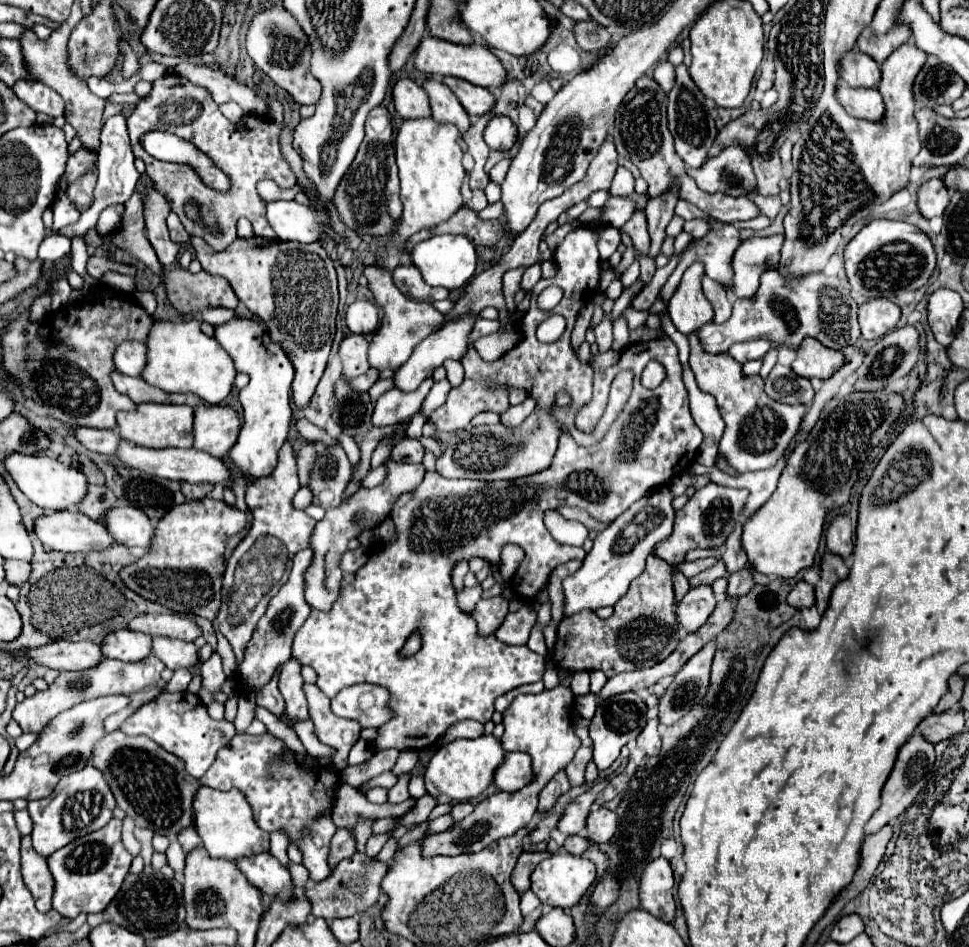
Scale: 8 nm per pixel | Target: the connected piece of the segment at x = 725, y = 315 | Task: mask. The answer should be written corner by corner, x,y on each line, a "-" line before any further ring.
704,277
702,279
702,287
704,287
704,295
706,299
712,303
714,307
714,323
724,323
730,319
732,315
732,299
726,291
724,285
716,283
714,279
710,277

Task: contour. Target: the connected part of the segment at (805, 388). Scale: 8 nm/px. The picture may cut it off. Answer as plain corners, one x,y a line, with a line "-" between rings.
774,365
766,379
766,393
768,397
788,403
788,405
812,405
814,399
814,389
808,379
796,375
790,367
784,365

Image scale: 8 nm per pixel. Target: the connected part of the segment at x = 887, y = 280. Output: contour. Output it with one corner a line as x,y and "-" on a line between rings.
876,219
860,229
860,233
846,245
844,251
846,275
854,291
868,299
894,299
904,293
920,289
936,267
936,251
932,241
918,227
906,221

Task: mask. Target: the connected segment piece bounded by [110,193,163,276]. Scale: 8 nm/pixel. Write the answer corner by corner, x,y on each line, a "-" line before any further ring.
134,193
128,201
126,201
126,211
122,217
122,231
116,233
114,237
110,237
114,241
114,245
132,251
132,255
138,261
144,261
144,264
151,271
161,276
163,267
150,245
150,241
146,239
146,231
144,231
144,203
142,197
138,193

